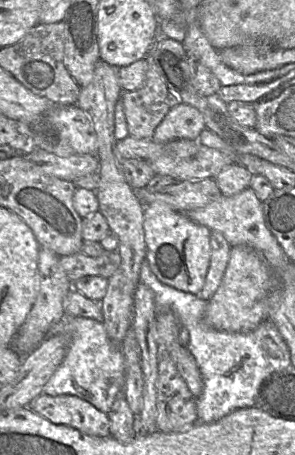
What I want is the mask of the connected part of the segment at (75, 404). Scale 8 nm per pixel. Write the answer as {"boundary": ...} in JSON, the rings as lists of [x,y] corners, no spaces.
{"boundary":[[[41,393],[28,407],[54,424],[70,426],[89,436],[110,436],[108,415],[77,396]]]}

